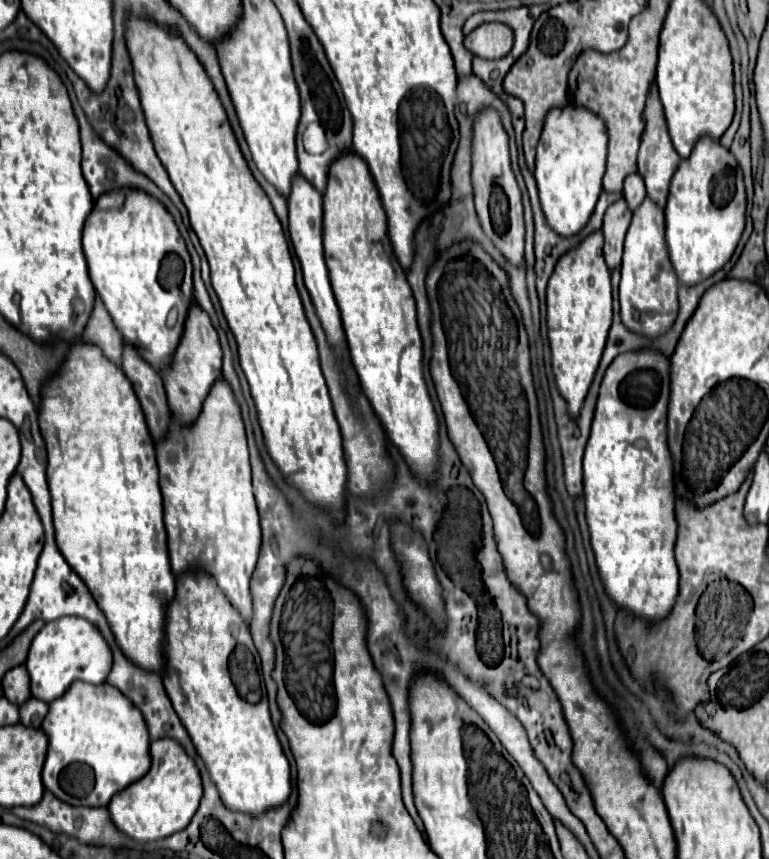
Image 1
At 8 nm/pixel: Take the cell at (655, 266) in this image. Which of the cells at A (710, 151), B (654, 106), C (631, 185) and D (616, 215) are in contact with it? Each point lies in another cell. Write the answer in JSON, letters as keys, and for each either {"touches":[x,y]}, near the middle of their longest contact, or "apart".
{"A":{"touches":[668,249]},"B":{"touches":[655,202]},"C":{"touches":[639,204]},"D":{"touches":[624,239]}}

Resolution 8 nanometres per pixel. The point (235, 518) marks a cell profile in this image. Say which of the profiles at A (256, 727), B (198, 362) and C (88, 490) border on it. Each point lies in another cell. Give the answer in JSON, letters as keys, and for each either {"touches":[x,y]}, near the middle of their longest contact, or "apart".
{"A":{"touches":[226,597]},"B":{"touches":[201,406]},"C":{"touches":[162,510]}}

